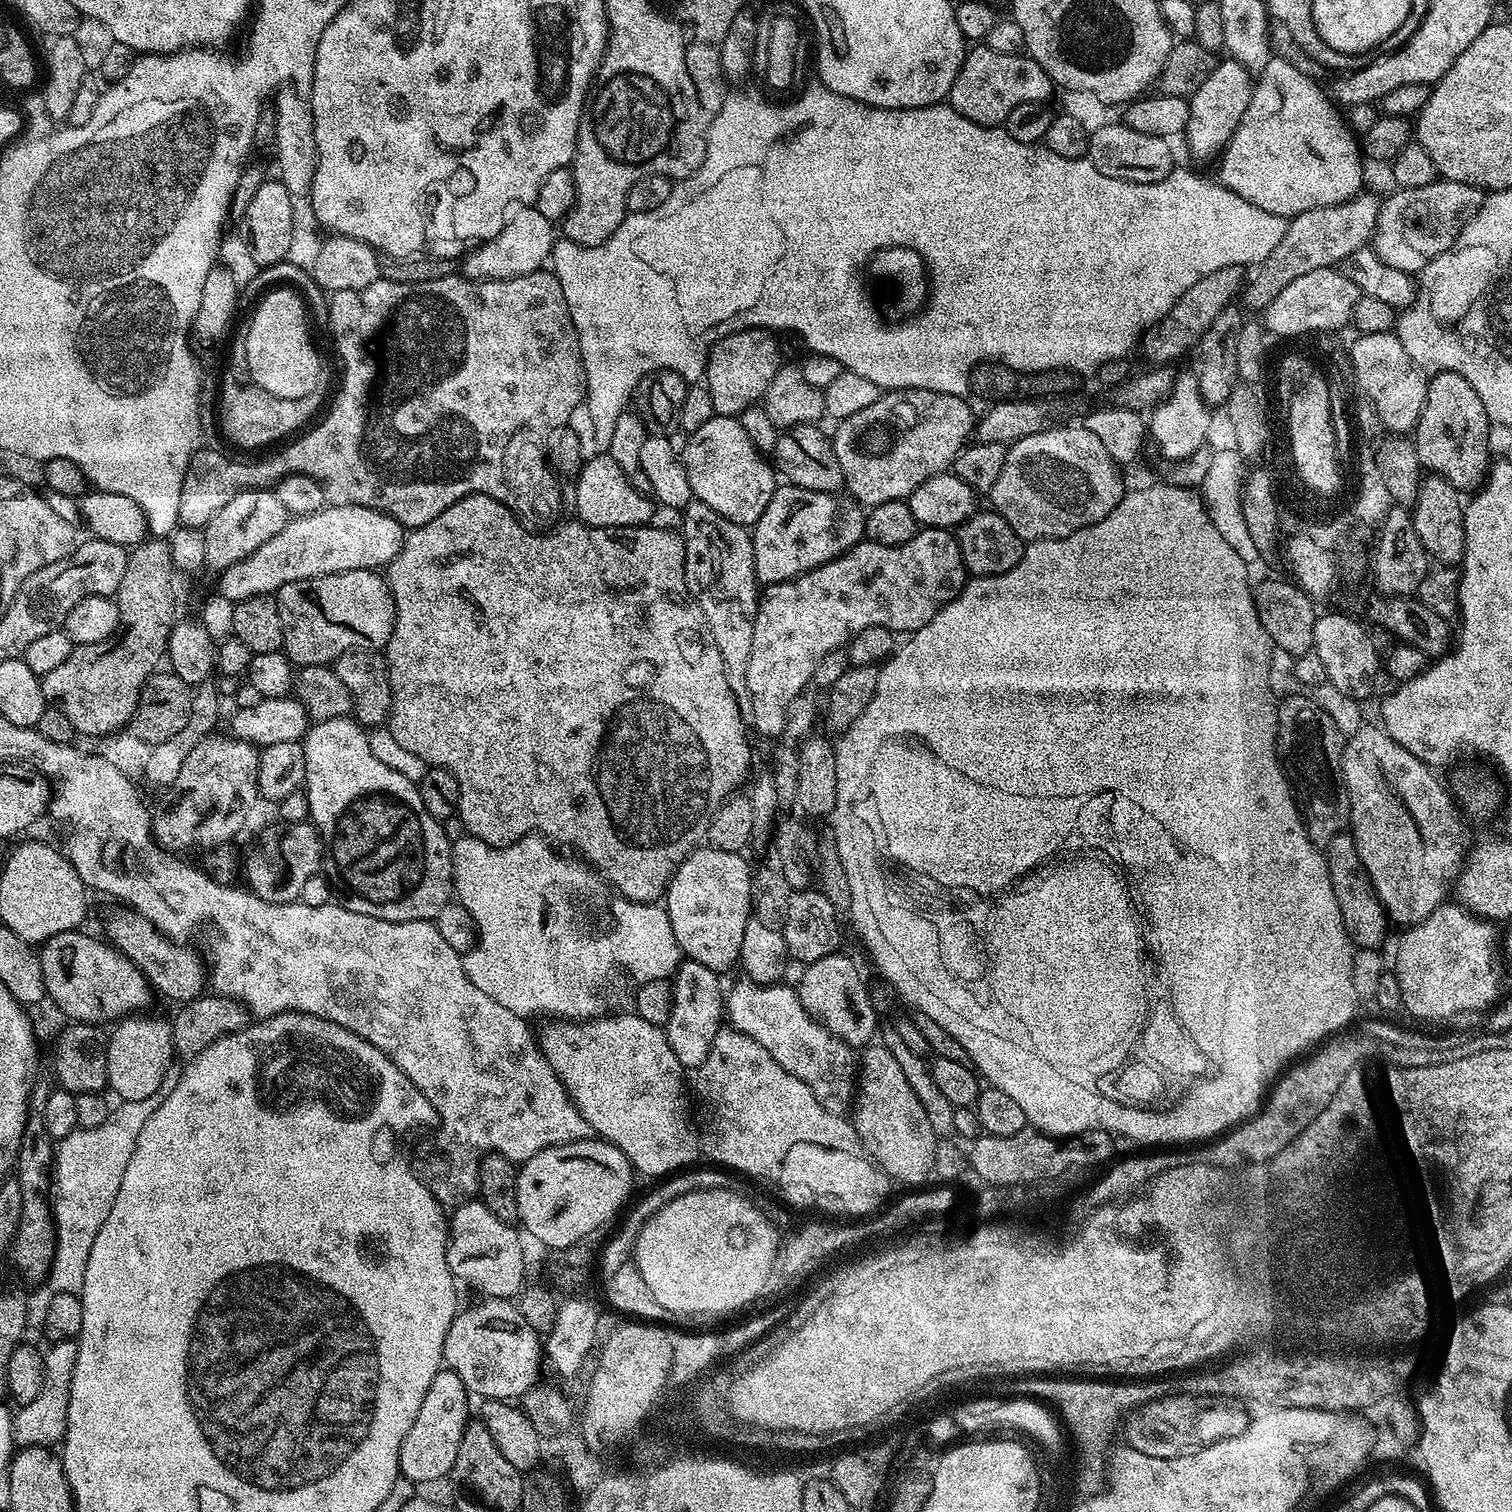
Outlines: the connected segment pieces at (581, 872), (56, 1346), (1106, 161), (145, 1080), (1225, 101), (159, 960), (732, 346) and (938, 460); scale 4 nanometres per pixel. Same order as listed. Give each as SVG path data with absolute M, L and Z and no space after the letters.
M465 834L461 840L455 841L452 845L454 896L458 901L459 907L467 910L472 915L474 923L476 923L476 943L468 949L466 960L470 965L470 975L474 986L478 986L478 990L482 990L482 994L487 994L489 998L494 998L494 1002L506 1006L506 1010L511 1010L513 1014L518 1014L525 1018L552 1016L548 1018L555 1018L557 1021L586 1021L609 1011L608 988L614 987L623 976L632 976L633 985L636 986L651 980L662 980L671 977L682 963L682 953L678 946L678 938L674 938L674 930L670 926L670 918L659 903L636 904L633 900L616 898L616 901L612 904L612 920L606 921L601 928L594 921L588 920L587 914L584 913L584 903L587 902L588 895L592 892L593 869L575 855L565 854L563 851L560 851L561 853L555 852L555 850L560 851L539 834L524 836L518 842L508 844L505 848L495 848L478 838Z
M58 1340L47 1345L44 1352L42 1387L31 1402L19 1405L12 1417L12 1438L20 1448L47 1448L64 1439L66 1406L70 1402L70 1382L74 1378L74 1366L78 1358L76 1340Z
M1122 122L1104 124L1101 128L1093 127L1088 133L1088 154L1086 159L1098 170L1098 174L1106 174L1106 178L1118 178L1122 182L1138 182L1153 184L1162 182L1172 172L1172 148L1167 139L1154 134L1141 134L1138 130L1130 130Z
M148 1015L125 1016L108 1036L108 1088L116 1091L121 1101L150 1098L162 1086L166 1070L174 1064L171 1023L160 1016Z
M1231 58L1221 59L1210 78L1198 86L1198 90L1188 100L1190 118L1182 134L1182 140L1188 143L1188 152L1194 159L1204 160L1207 156L1215 157L1224 151L1229 138L1242 122L1242 114L1246 114L1246 106L1250 106L1253 87L1252 73Z
M135 910L116 912L108 920L108 936L123 956L148 980L153 993L165 996L168 1000L177 1000L177 1005L183 1006L196 999L206 988L206 964L199 955L191 952L191 947L178 944L160 933L150 921Z
M747 328L719 340L708 353L708 365L704 371L716 415L739 417L741 412L759 405L781 367L780 345L767 328Z
M888 390L880 395L874 406L856 416L847 424L835 425L830 439L834 454L838 454L838 466L842 466L844 488L847 495L861 506L871 506L895 500L907 501L908 495L926 478L947 472L960 449L969 443L974 432L974 415L969 401L963 396L942 394L934 390Z

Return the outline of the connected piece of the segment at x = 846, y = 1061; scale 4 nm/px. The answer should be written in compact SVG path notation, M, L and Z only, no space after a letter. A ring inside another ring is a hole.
M740 978L740 981L733 986L732 989L727 989L726 992L726 1020L731 1027L736 1028L742 1034L746 1034L750 1038L754 1038L754 1042L758 1042L758 1046L762 1046L762 1050L766 1050L770 1054L770 1058L774 1058L774 1062L778 1062L778 1066L782 1066L790 1074L794 1074L794 1078L798 1078L802 1082L806 1082L806 1086L810 1086L810 1090L814 1094L821 1106L826 1110L837 1114L844 1114L853 1107L854 1093L858 1083L858 1056L857 1053L846 1043L845 1040L839 1040L834 1034L830 1034L830 1030L826 1030L814 1018L810 1018L810 1014L806 1014L806 1010L800 1002L799 991L795 987L787 988L787 983L777 982L775 984L755 984L754 981L747 978Z

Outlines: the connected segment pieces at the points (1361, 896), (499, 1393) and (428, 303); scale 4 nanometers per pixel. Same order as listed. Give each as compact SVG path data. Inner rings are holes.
M1347 831L1339 832L1326 845L1326 859L1330 870L1330 882L1334 886L1334 898L1338 898L1338 910L1342 910L1342 922L1346 922L1346 930L1350 934L1353 945L1357 949L1379 949L1380 943L1388 936L1390 919L1367 876L1367 870L1363 868L1355 842Z
M484 1298L473 1308L457 1311L450 1322L450 1330L446 1330L444 1339L443 1363L447 1371L458 1374L473 1397L480 1396L484 1400L515 1401L525 1392L537 1387L536 1367L542 1364L542 1340L537 1332L523 1320L519 1307L512 1300L494 1300Z
M551 270L515 276L509 280L470 280L463 274L453 274L437 280L423 280L417 284L400 284L397 280L381 278L357 292L342 290L331 293L329 300L332 300L328 304L328 324L332 327L332 340L336 343L337 354L344 359L344 381L340 384L340 393L337 394L332 409L323 413L325 416L321 424L313 423L303 434L285 443L281 447L285 448L273 460L256 460L253 464L243 464L242 461L231 460L226 453L215 452L207 446L197 450L188 464L182 482L182 498L178 502L178 518L183 527L202 530L210 522L210 518L214 518L214 514L218 514L222 506L238 498L240 492L255 488L271 489L290 474L306 474L322 486L324 499L329 505L373 508L393 516L405 529L421 528L426 526L426 522L434 522L434 518L438 518L442 510L454 506L454 502L467 496L508 496L508 488L504 488L504 444L508 444L508 432L516 432L520 424L550 426L554 430L565 427L571 421L568 419L575 414L576 407L585 403L588 387L578 334L570 318L566 298L562 294L560 279ZM492 480L500 480L500 488L496 488Z

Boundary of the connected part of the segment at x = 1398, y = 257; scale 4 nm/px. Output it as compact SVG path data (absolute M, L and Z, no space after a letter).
M1443 178L1430 186L1401 188L1393 193L1380 205L1374 247L1387 266L1409 274L1420 273L1438 254L1457 247L1460 232L1486 199L1481 189Z

